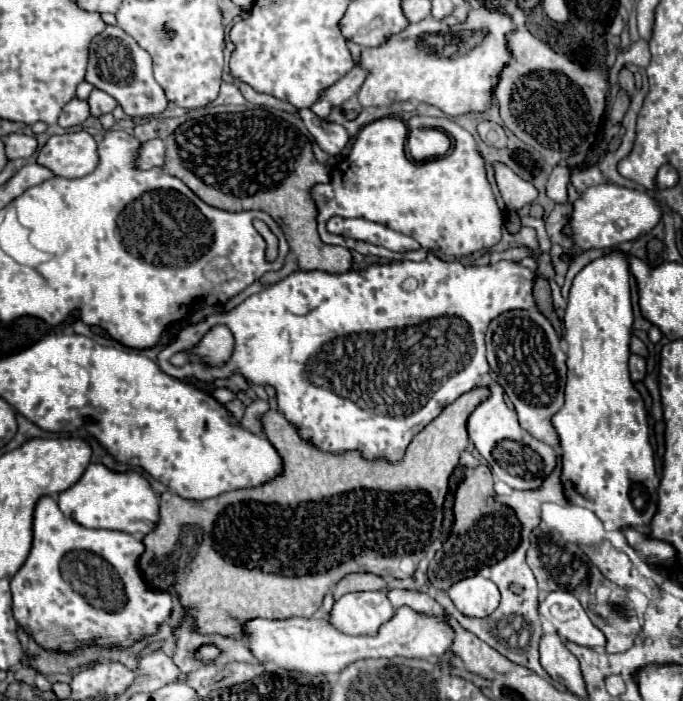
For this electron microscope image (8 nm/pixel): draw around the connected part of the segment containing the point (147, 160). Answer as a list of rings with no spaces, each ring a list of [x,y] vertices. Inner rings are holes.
[[[162,140],[146,142],[138,152],[138,166],[144,170],[162,164],[164,164],[164,142]]]

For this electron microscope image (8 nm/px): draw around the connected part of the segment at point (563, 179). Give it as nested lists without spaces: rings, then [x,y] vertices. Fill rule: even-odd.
[[[556,166],[546,182],[546,194],[556,204],[566,204],[568,200],[568,184],[570,184],[570,170],[566,166]]]

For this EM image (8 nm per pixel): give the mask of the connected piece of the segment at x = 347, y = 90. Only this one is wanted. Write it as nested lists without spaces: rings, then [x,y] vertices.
[[[356,64],[342,80],[338,80],[334,86],[330,86],[328,90],[324,90],[322,98],[310,110],[324,120],[330,114],[330,110],[338,108],[342,102],[346,102],[350,96],[354,96],[358,92],[358,88],[366,80],[366,76],[368,76],[366,68],[362,68],[360,64]]]

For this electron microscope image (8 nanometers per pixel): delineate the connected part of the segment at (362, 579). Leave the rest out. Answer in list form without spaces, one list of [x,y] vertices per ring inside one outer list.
[[[348,574],[342,578],[336,588],[334,588],[334,600],[344,596],[346,592],[374,592],[374,590],[384,590],[386,582],[380,576],[374,574]]]

